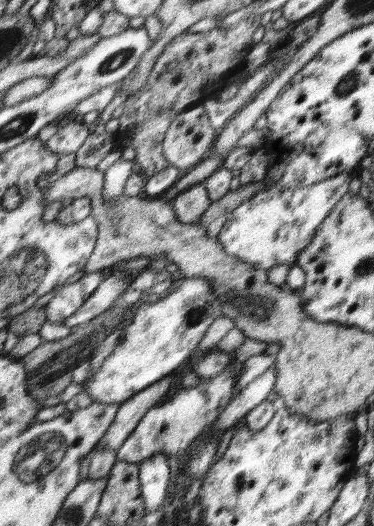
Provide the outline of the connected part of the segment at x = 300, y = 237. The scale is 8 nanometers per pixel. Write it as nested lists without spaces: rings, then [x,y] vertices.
[[[344,172],[308,187],[261,190],[231,211],[217,240],[228,255],[265,270],[280,264],[296,264],[327,215],[348,192],[352,176]]]

